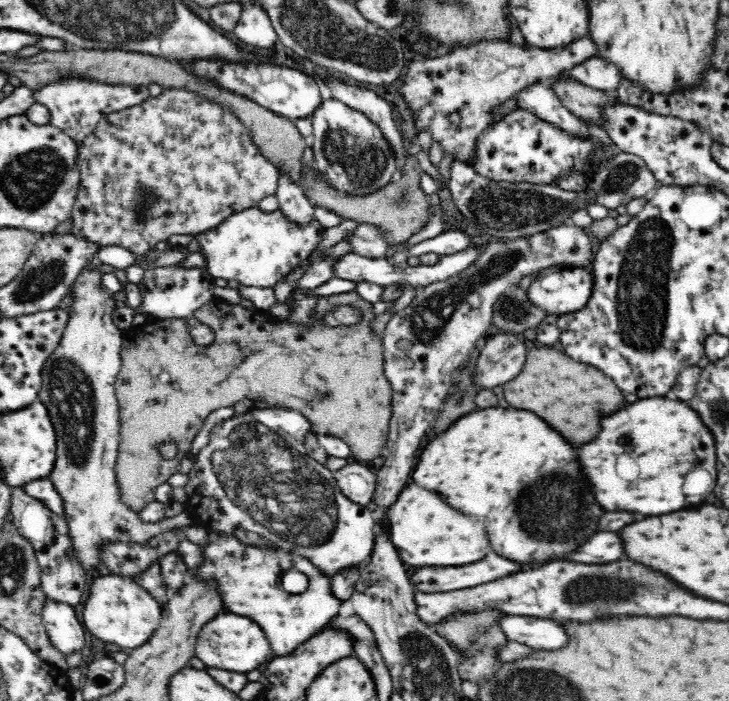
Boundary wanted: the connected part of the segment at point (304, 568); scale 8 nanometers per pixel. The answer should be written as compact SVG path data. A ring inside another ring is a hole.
M207 531L208 541L201 546L203 563L189 569L190 576L216 582L224 612L248 616L266 632L272 650L278 656L290 654L296 646L306 642L314 632L318 633L338 615L341 600L332 594L331 579L322 574L303 556L285 549L258 547L244 544L232 535ZM298 570L308 577L310 586L302 594L288 594L282 590L282 574Z

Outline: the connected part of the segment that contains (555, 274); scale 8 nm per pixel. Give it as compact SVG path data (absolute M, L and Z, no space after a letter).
M550 266L534 278L528 289L528 298L546 314L556 314L559 317L582 310L592 296L592 288L594 280L590 266Z

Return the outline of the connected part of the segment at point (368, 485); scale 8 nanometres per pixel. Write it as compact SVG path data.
M350 460L342 468L335 470L333 475L338 488L350 501L366 507L372 500L377 481L377 473L368 463Z

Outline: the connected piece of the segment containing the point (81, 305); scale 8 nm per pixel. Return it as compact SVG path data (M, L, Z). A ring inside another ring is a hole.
M92 260L79 272L76 282L70 287L72 303L67 308L69 319L63 332L60 344L42 368L42 390L38 398L50 413L50 419L57 433L56 436L56 464L50 472L49 479L54 483L56 491L64 501L64 519L68 521L68 535L72 539L74 555L82 562L82 567L90 571L99 564L99 550L96 546L105 542L126 542L142 544L154 536L159 537L162 532L178 528L178 526L192 526L192 517L186 511L177 516L165 518L150 523L140 518L139 513L130 510L120 498L120 491L116 483L115 468L118 458L120 440L120 413L118 413L118 399L114 382L120 372L120 352L122 348L123 332L118 329L112 319L112 312L116 310L114 292L110 292L102 283L101 269L96 267L101 263Z

